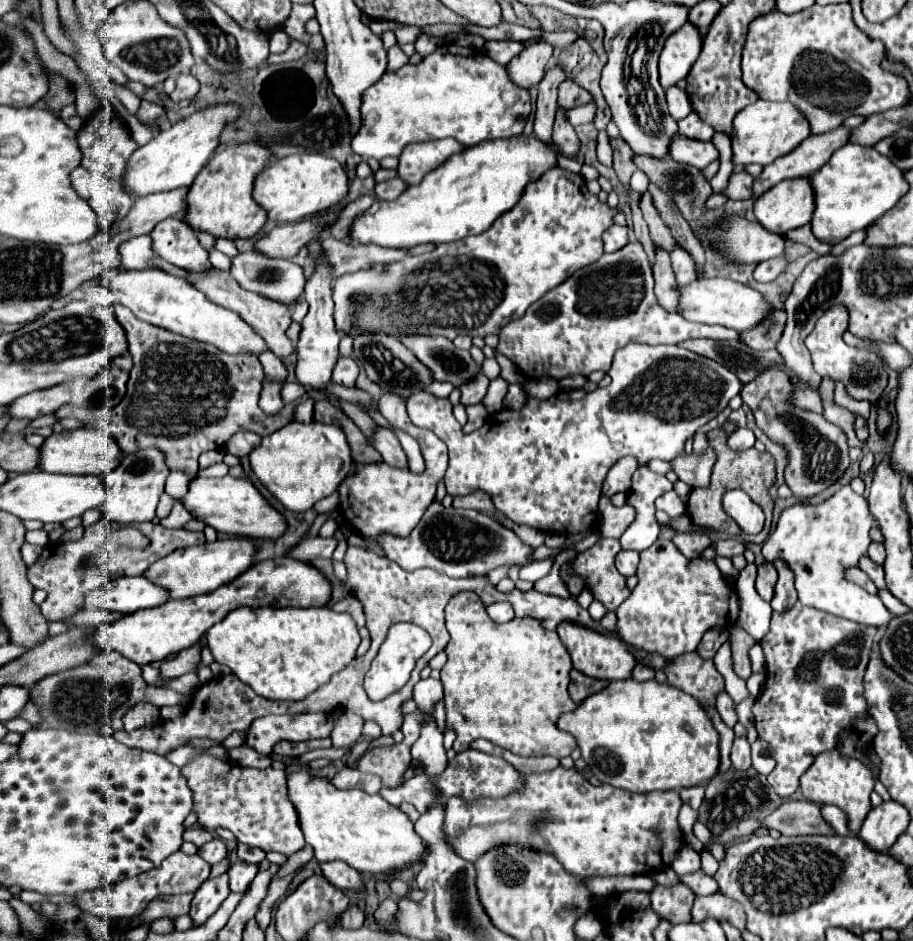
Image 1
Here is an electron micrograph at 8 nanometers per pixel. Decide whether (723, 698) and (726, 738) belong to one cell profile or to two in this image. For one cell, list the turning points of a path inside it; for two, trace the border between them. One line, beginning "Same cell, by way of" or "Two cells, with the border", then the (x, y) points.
Two cells, with the border (715, 708), (717, 709), (717, 712), (719, 713), (721, 720), (723, 720), (723, 722), (729, 728), (733, 729)

